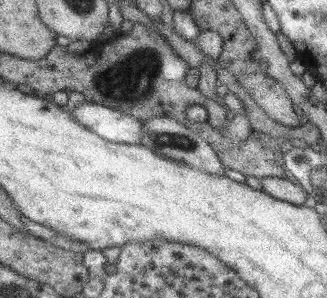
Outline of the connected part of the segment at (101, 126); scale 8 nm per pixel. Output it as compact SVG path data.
M84 101L80 106L68 109L68 114L108 142L136 145L142 137L141 121L111 108Z

